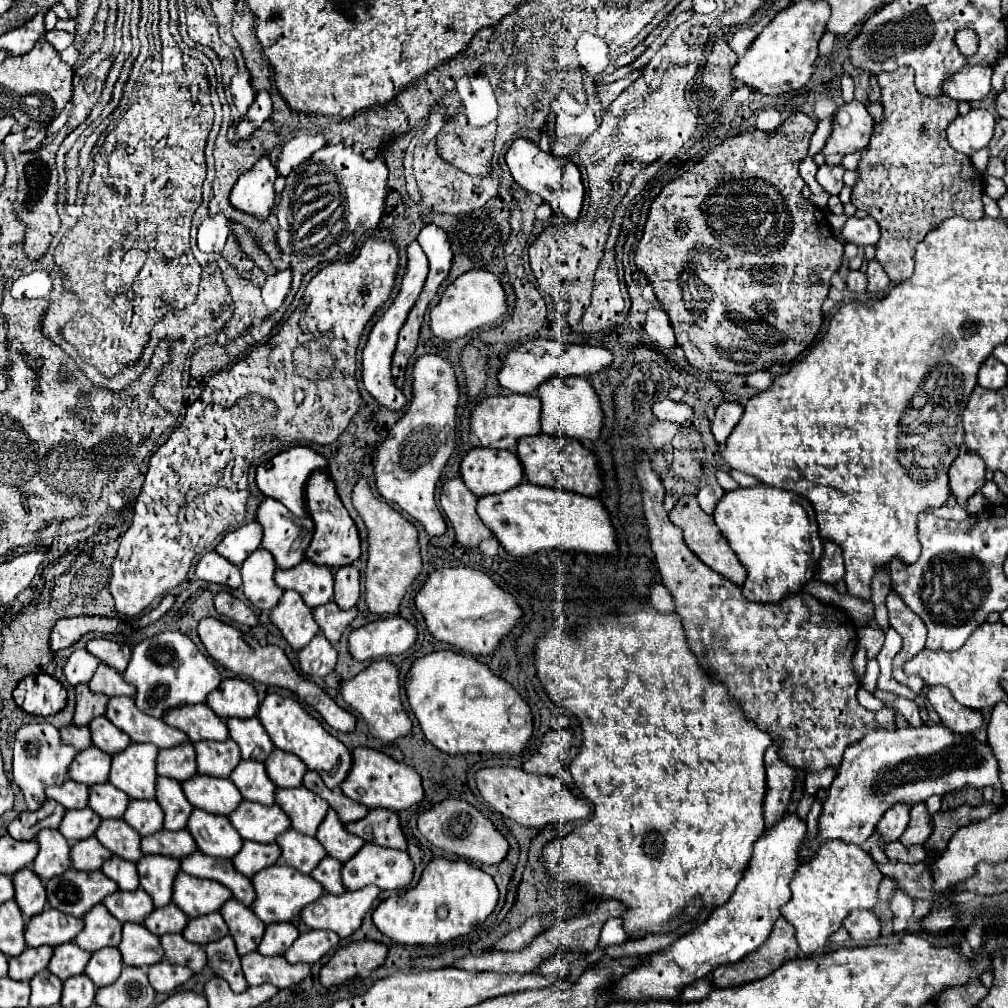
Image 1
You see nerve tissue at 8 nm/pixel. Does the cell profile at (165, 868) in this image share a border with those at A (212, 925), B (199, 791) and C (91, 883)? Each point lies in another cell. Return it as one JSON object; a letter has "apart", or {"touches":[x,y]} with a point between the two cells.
{"A":"apart","B":"apart","C":"apart"}

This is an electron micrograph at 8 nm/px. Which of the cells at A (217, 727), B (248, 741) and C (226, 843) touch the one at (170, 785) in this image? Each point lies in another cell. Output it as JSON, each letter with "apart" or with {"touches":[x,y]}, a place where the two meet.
{"A":"apart","B":"apart","C":{"touches":[188,818]}}

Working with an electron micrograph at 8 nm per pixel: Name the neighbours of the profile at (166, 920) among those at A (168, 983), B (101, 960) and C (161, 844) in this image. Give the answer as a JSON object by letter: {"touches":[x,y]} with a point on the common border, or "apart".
{"A":"apart","B":"apart","C":"apart"}

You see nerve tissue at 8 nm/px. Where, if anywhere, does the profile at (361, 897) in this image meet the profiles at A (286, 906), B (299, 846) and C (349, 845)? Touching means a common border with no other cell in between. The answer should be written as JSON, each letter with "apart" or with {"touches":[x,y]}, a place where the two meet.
{"A":{"touches":[308,904]},"B":"apart","C":"apart"}

